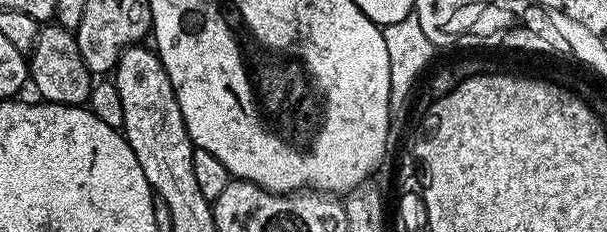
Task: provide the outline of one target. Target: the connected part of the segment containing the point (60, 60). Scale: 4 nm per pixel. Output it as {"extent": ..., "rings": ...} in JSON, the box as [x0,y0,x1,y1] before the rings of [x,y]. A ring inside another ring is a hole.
{"extent":[28,23,95,105],"rings":[[[45,23],[37,30],[35,47],[28,54],[29,81],[37,88],[42,102],[51,105],[79,105],[88,102],[95,84],[94,74],[89,72],[83,55],[79,55],[79,43],[74,30],[65,29],[56,23]]]}

